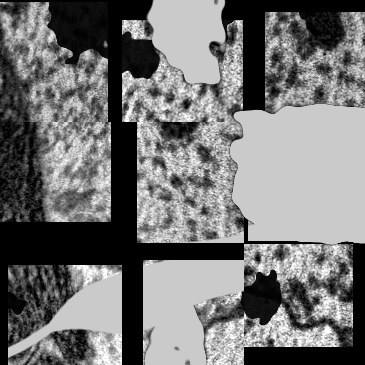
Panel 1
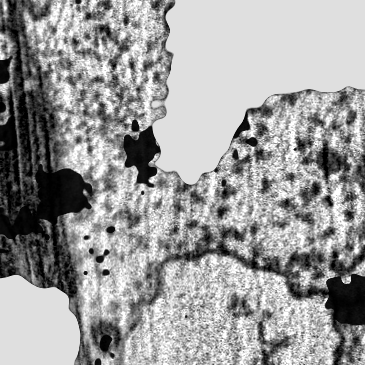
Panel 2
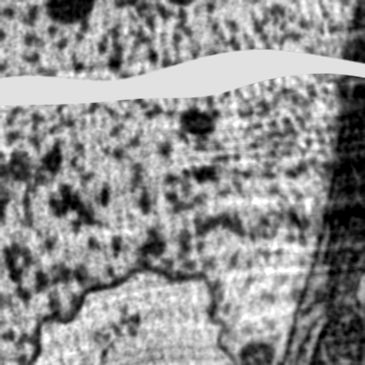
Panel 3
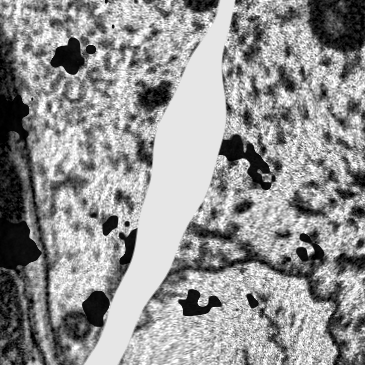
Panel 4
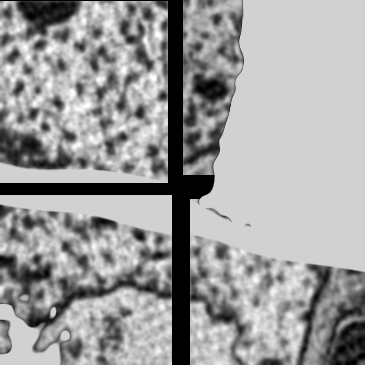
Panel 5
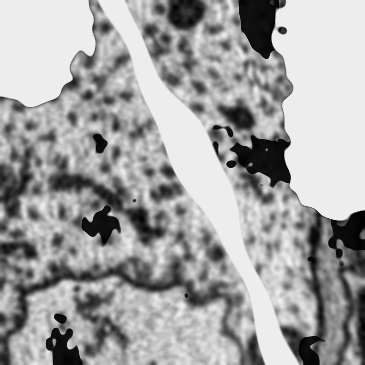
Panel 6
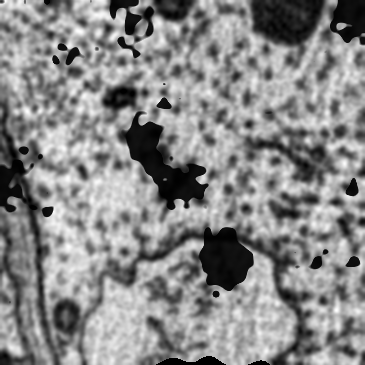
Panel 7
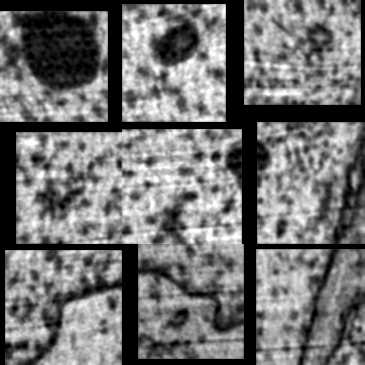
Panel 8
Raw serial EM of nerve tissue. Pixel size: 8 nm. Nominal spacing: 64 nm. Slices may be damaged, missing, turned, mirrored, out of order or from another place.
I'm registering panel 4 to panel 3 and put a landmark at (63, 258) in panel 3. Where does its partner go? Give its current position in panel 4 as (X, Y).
(343, 249)

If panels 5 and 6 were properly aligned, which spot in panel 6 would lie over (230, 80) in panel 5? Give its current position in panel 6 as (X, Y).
(250, 106)

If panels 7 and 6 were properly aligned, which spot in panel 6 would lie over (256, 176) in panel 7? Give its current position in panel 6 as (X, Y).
(51, 213)

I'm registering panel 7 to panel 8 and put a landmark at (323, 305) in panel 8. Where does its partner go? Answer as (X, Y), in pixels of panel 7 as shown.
(30, 227)

